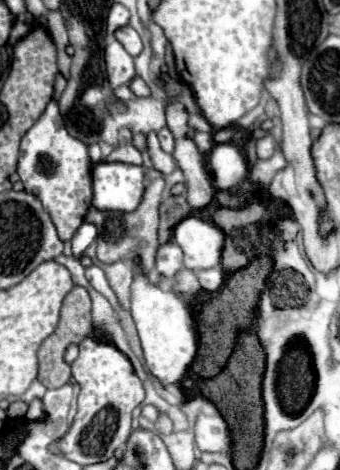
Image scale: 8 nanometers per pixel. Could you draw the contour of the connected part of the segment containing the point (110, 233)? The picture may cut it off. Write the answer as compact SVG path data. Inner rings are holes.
M155 178L147 184L145 196L137 210L133 212L99 212L95 208L89 210L87 222L93 222L99 230L97 236L97 258L105 264L123 260L123 258L141 258L141 268L145 274L151 274L155 270L155 254L159 248L157 242L157 226L159 226L159 204L161 204L161 194L165 188L163 178Z

